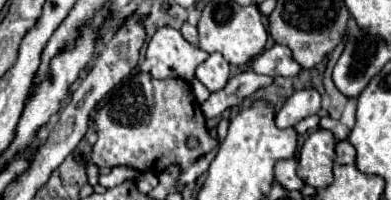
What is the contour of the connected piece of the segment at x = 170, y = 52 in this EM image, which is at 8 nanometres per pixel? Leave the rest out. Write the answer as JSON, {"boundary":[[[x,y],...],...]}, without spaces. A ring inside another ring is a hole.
{"boundary":[[[173,27],[157,29],[146,49],[146,59],[151,63],[149,73],[155,79],[179,77],[191,83],[195,79],[195,69],[207,57],[209,55],[203,49],[187,43]]]}

